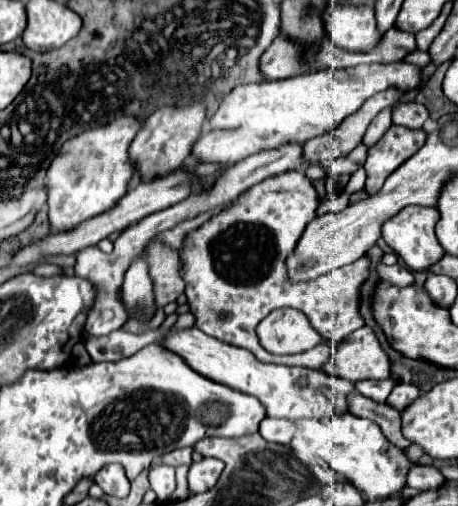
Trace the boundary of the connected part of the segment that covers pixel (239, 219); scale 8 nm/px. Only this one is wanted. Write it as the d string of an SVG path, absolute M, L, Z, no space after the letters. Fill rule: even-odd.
M302 169L286 171L250 187L246 193L242 193L242 203L238 203L238 207L232 207L230 211L222 211L218 219L210 219L206 227L200 227L198 231L194 231L194 247L186 247L186 251L182 251L182 261L184 261L182 277L186 279L186 297L190 303L190 311L196 317L196 327L200 331L224 343L238 345L238 347L252 351L262 363L322 369L332 359L336 345L342 343L356 329L364 327L364 319L360 315L360 287L370 277L368 255L362 255L358 261L342 267L342 271L338 271L342 275L328 275L328 279L312 279L306 283L294 283L286 275L286 259L292 255L306 225L316 217L320 203L322 203L320 193L316 191L316 187L312 185L312 181L306 177ZM280 307L294 307L306 313L306 317L310 319L310 325L322 335L324 341L316 345L314 349L308 349L304 353L296 353L290 357L268 353L258 341L256 327L270 311L280 309Z

